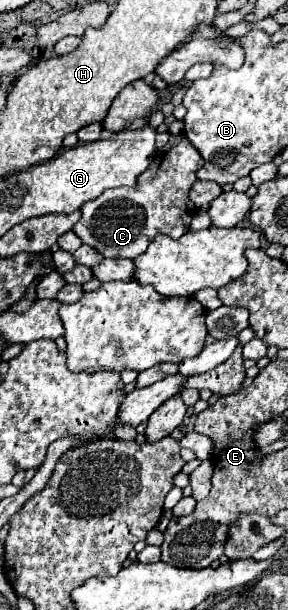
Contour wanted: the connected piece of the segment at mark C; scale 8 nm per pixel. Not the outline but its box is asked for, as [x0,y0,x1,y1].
[74,134,204,258]

